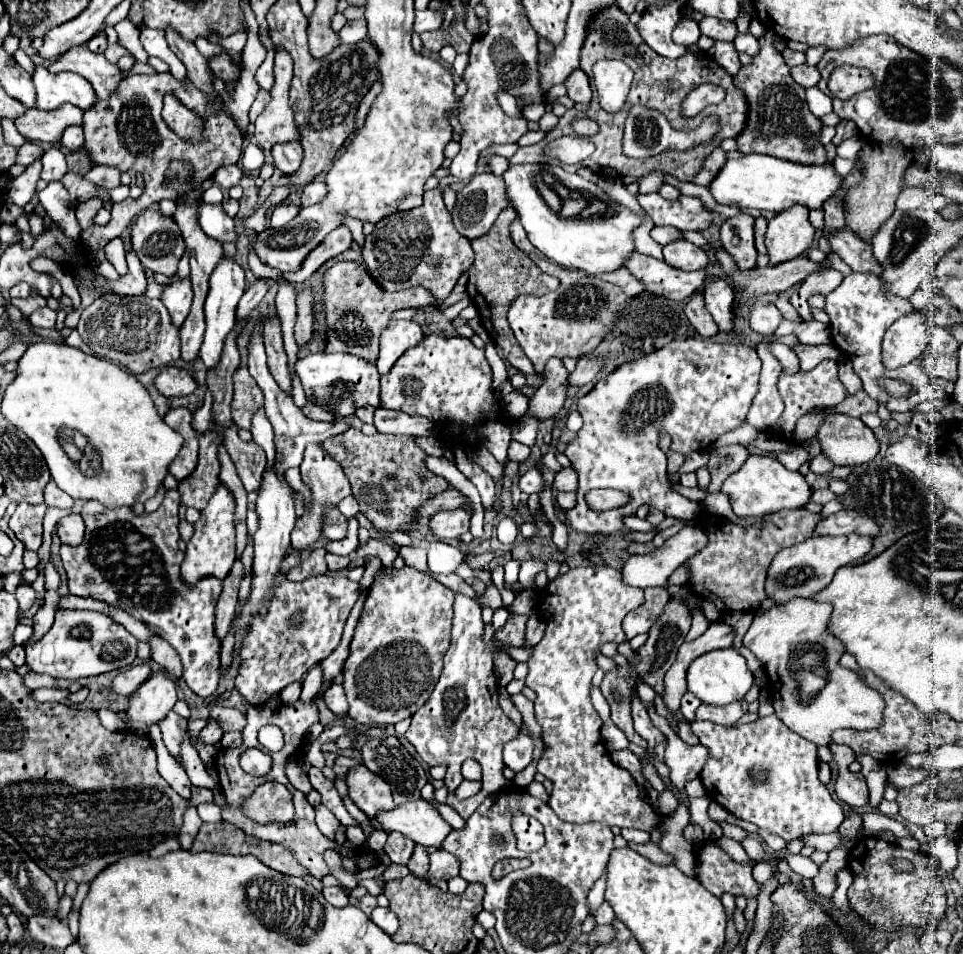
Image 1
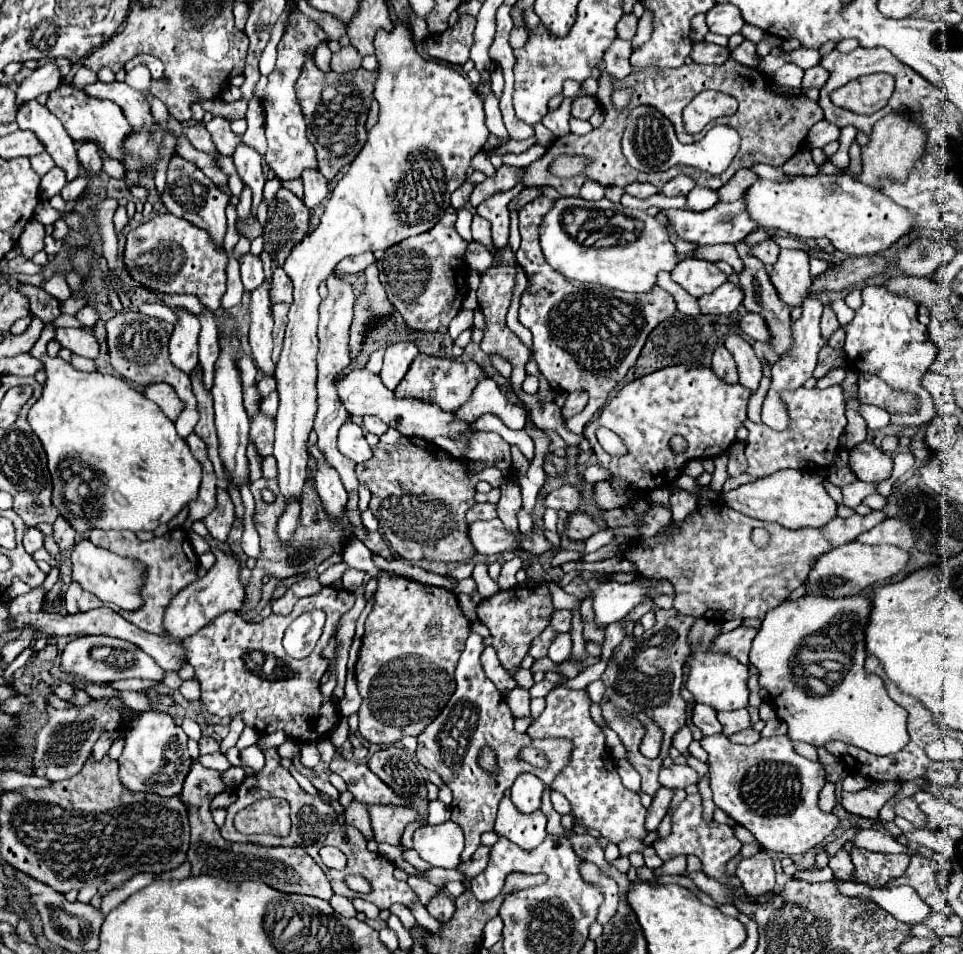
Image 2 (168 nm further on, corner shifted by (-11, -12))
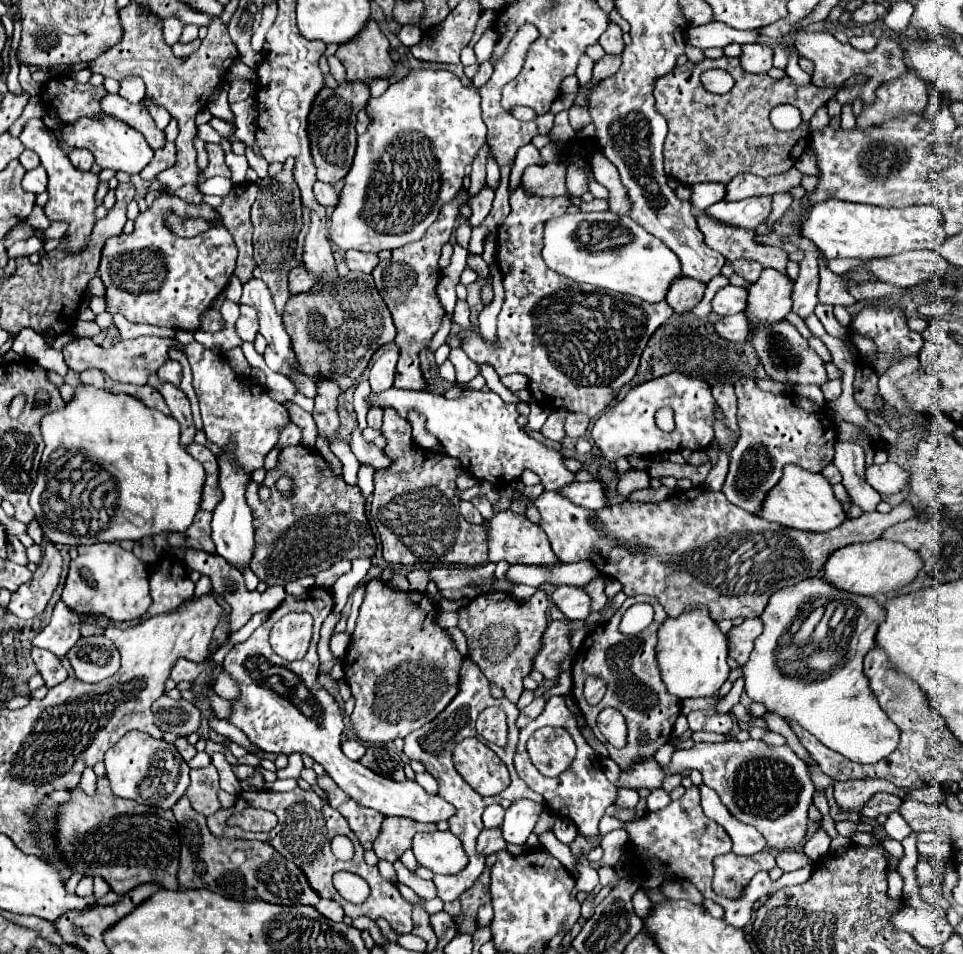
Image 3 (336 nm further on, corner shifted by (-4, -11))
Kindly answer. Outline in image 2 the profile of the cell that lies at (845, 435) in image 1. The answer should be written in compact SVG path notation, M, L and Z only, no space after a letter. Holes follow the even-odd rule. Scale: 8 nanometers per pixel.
M862 441L850 449L848 467L860 481L876 483L892 475L892 459L870 441Z

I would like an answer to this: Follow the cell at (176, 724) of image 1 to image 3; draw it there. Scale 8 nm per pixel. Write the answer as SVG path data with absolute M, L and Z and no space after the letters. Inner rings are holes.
M183 796L173 808L173 814L181 832L181 868L179 882L181 888L187 890L211 890L225 898L245 902L251 898L259 898L263 902L281 904L281 906L297 906L307 904L315 906L321 898L311 890L303 872L283 858L271 844L259 840L241 840L241 838L215 838L205 824L205 816L197 814L187 798Z

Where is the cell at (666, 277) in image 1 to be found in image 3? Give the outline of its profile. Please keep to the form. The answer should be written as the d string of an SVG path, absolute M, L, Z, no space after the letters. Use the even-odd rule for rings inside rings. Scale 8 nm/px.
M737 286L721 288L713 298L713 310L717 316L731 316L743 312L747 306L747 290Z

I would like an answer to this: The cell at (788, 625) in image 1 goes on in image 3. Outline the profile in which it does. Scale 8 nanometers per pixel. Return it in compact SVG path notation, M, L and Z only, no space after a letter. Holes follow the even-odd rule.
M817 576L801 580L795 586L775 592L769 598L765 612L761 614L765 630L755 640L751 658L743 666L747 696L755 702L761 702L767 710L777 712L787 722L789 720L799 722L819 742L823 742L827 748L839 752L841 756L849 758L851 762L875 764L875 762L887 758L899 744L899 728L889 720L887 714L883 714L883 710L875 702L877 698L873 696L873 692L869 688L869 680L863 674L863 656L871 648L875 648L875 632L877 632L879 624L883 622L883 618L885 618L885 610L877 604L875 598L841 592ZM843 594L847 600L853 600L859 606L859 610L871 620L871 624L859 636L857 632L853 632L854 634L851 635L845 654L847 664L843 668L831 672L825 680L807 680L807 678L783 674L781 668L777 666L777 662L775 662L777 658L773 654L773 650L777 646L777 638L789 630L791 622L799 616L799 610L805 604L809 604L809 598L821 598L821 596L841 598Z

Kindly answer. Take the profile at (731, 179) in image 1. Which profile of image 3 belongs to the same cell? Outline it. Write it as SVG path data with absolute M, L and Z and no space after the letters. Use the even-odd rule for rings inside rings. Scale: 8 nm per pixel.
M825 200L811 208L809 220L803 224L803 234L811 238L827 260L831 258L859 258L859 260L873 260L873 258L887 258L907 250L937 250L947 234L943 230L943 214L935 206L909 206L909 208L881 208L869 204L853 204L841 200Z

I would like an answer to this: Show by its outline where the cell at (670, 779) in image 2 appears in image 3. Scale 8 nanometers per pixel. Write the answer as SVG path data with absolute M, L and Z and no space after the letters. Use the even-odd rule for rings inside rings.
M645 760L641 764L633 764L627 772L619 774L617 788L641 790L641 788L661 788L665 780L663 770L655 760Z

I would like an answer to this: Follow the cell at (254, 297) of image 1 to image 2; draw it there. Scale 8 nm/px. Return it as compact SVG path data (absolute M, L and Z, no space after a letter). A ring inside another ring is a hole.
M278 269L272 275L270 299L272 299L272 303L292 303L292 281L284 273L284 269Z

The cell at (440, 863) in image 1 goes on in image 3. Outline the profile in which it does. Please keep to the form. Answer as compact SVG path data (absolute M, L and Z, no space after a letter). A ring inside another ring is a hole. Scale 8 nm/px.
M483 830L479 834L479 840L477 840L477 850L481 850L485 856L493 854L493 852L499 852L499 850L507 850L507 842L503 840L503 834L501 830Z

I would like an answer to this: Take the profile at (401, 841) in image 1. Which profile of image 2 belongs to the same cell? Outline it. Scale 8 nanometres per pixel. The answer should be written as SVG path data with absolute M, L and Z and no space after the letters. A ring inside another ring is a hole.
M408 877L408 885L410 885L412 891L420 897L422 905L428 905L426 901L428 901L432 895L436 895L436 891L440 891L440 887L432 885L432 883L428 883L426 879L420 879L420 877Z

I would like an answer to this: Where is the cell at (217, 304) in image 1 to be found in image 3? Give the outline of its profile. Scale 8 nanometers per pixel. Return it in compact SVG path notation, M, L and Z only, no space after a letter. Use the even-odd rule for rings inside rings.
M223 452L219 458L219 486L223 490L223 500L219 502L219 506L213 510L213 542L217 546L217 554L223 556L233 568L237 568L239 572L243 572L251 558L253 558L253 550L255 550L255 532L253 532L253 516L251 510L245 502L245 484L249 482L249 476L237 468L233 456L229 452Z

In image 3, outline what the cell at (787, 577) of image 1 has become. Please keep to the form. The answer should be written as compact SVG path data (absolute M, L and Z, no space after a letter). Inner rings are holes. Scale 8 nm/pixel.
M875 540L875 542L863 542L863 544L851 544L835 554L825 564L823 578L831 584L835 584L839 590L863 594L863 596L875 596L875 594L887 594L897 588L903 588L911 584L919 570L923 566L921 556L915 550L909 550L907 546L891 540Z

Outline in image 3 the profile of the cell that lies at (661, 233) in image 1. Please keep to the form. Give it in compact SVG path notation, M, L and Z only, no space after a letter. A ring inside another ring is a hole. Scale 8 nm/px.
M737 260L737 262L731 262L731 266L735 268L737 274L741 274L745 280L749 282L755 282L759 278L759 274L763 272L763 266L759 262L747 262L747 260Z

